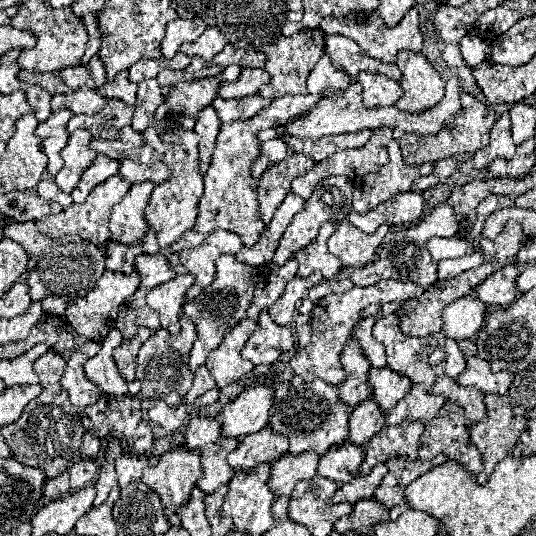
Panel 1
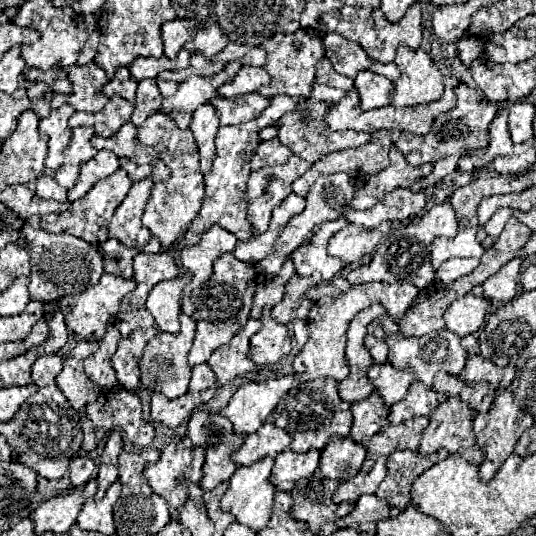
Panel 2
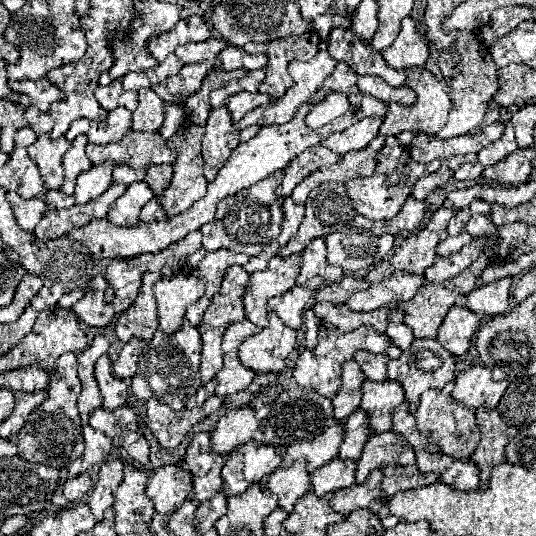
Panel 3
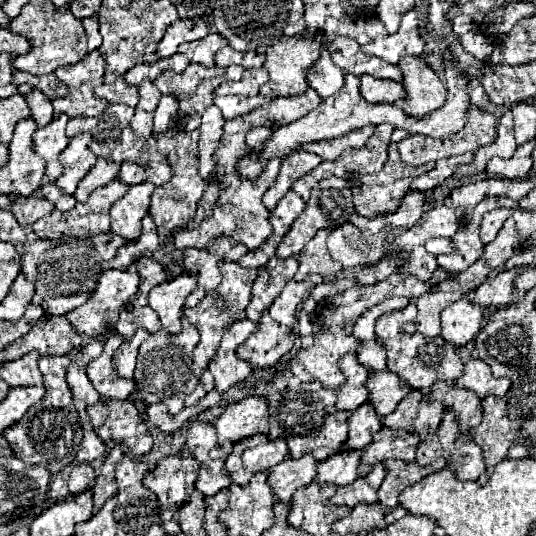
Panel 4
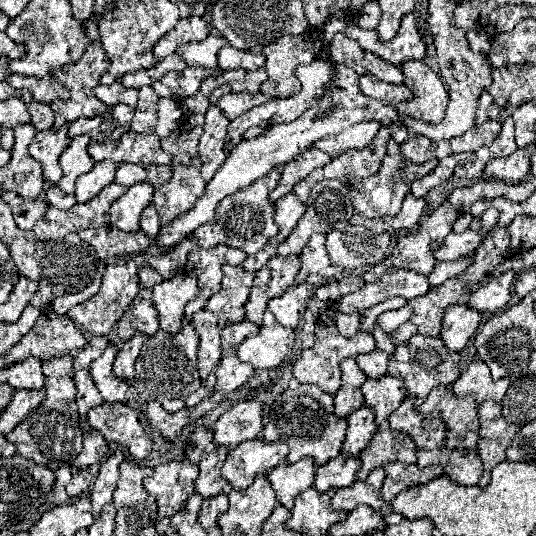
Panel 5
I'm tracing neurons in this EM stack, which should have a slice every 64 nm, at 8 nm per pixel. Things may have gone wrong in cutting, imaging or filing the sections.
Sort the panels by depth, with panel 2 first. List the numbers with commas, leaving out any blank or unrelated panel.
2, 1, 4, 5, 3

